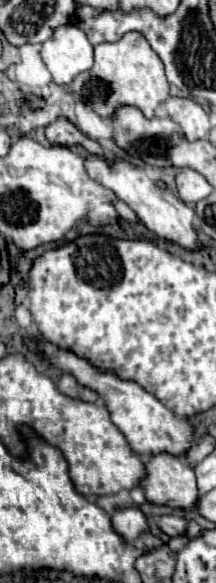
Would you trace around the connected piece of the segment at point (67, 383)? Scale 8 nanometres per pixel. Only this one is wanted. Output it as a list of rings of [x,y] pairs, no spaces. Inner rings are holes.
[[[62,375],[60,381],[58,381],[58,389],[68,395],[68,397],[74,397],[74,399],[80,399],[80,401],[98,401],[98,393],[88,389],[88,387],[82,387],[72,375]]]

